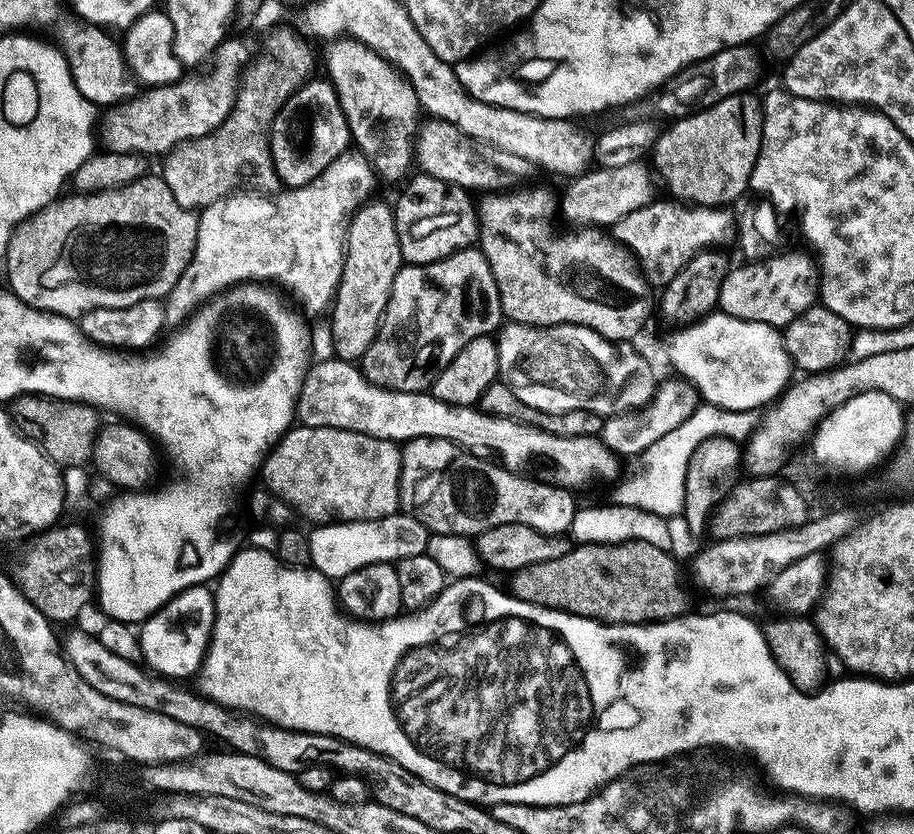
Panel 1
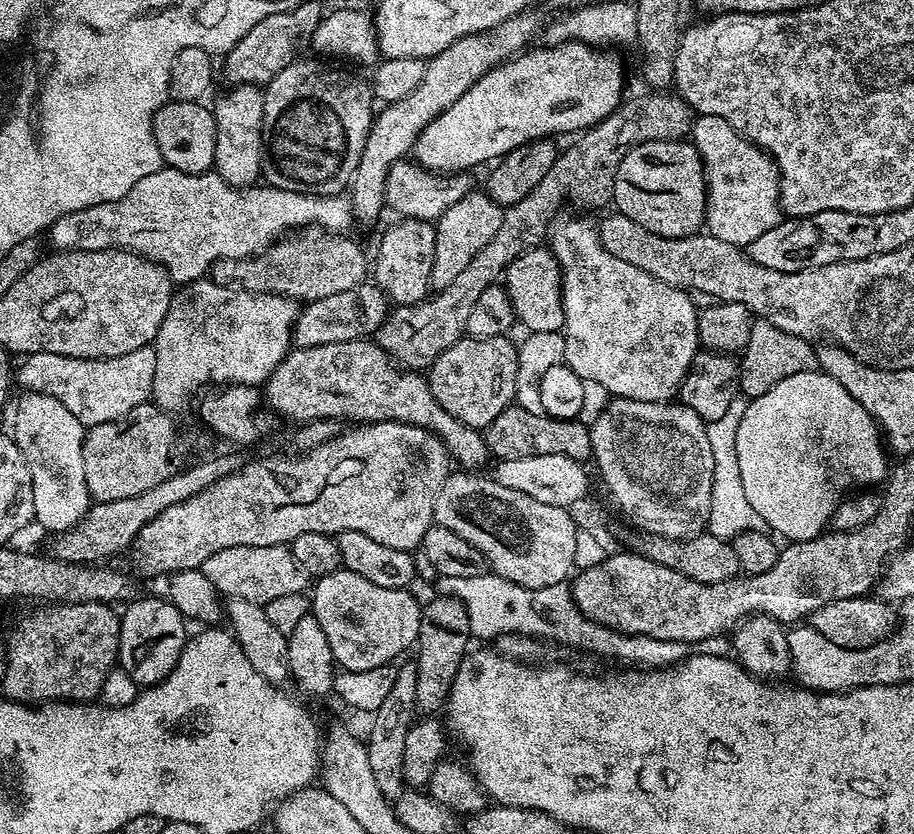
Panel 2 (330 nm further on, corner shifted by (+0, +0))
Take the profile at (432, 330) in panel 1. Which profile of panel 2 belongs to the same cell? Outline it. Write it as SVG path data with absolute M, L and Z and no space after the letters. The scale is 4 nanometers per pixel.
M473 190L466 194L466 198L458 198L450 210L446 210L435 221L436 241L434 242L434 270L432 271L432 288L439 290L450 286L454 278L460 273L470 261L474 254L494 238L498 226L502 226L504 208L498 202L488 197L487 191Z

